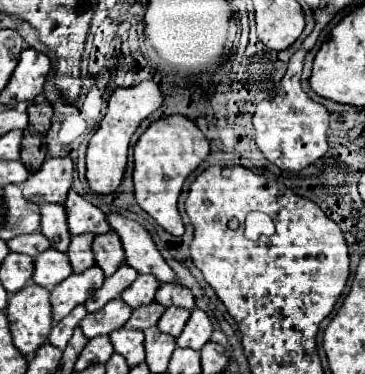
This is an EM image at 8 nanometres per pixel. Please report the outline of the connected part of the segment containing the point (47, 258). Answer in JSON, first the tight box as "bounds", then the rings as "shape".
{"bounds":[32,247,72,289],"shape":[[[50,247],[34,259],[32,281],[44,289],[52,289],[60,281],[64,281],[68,275],[72,275],[72,269],[66,253],[60,253]]]}

